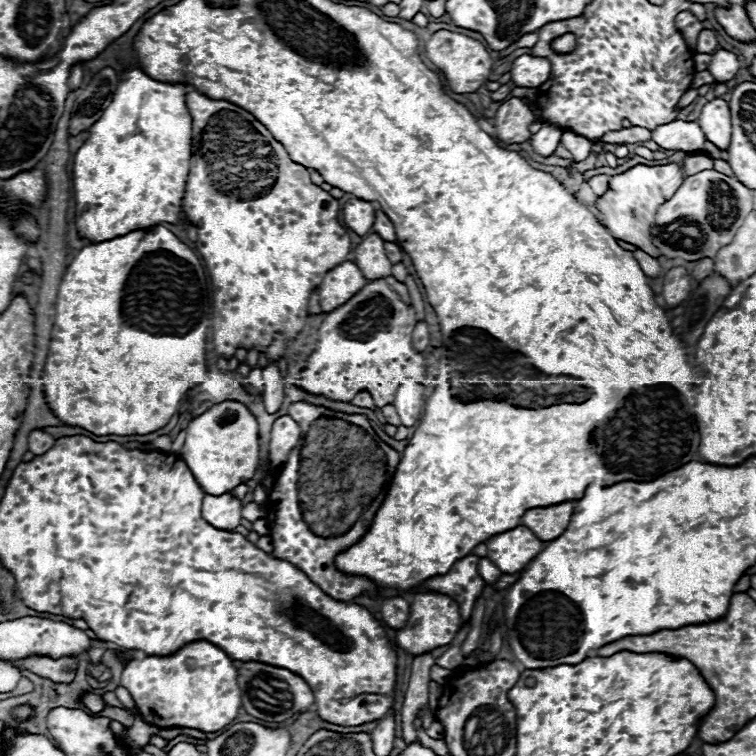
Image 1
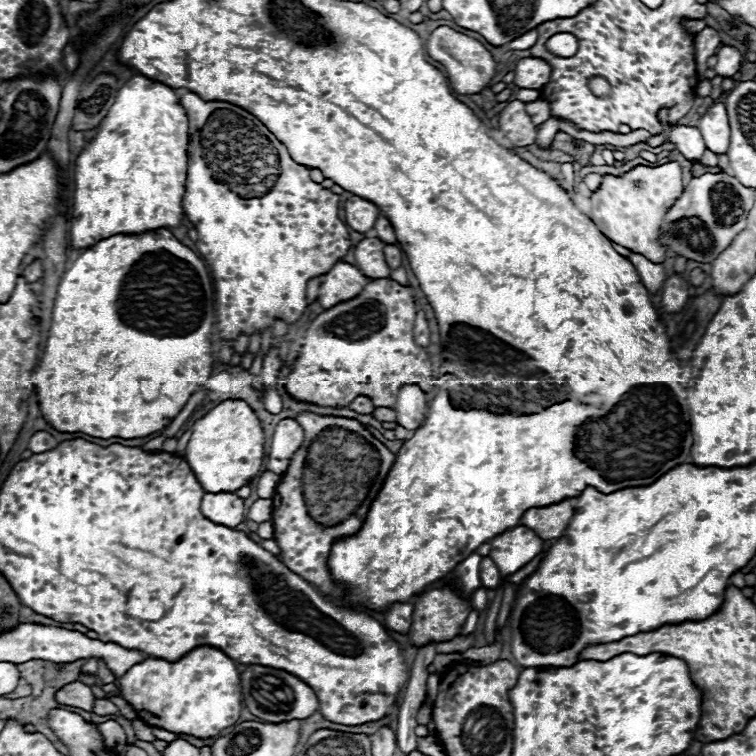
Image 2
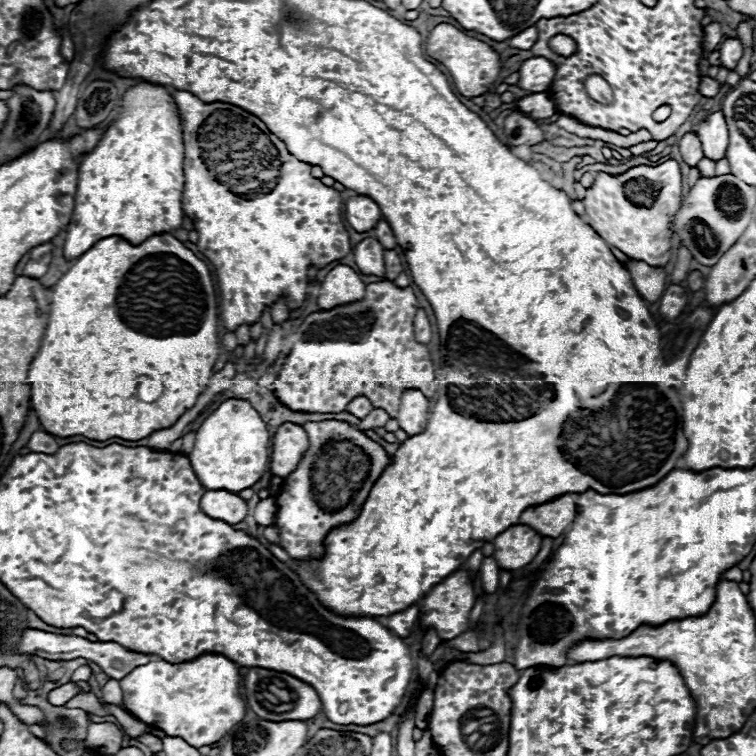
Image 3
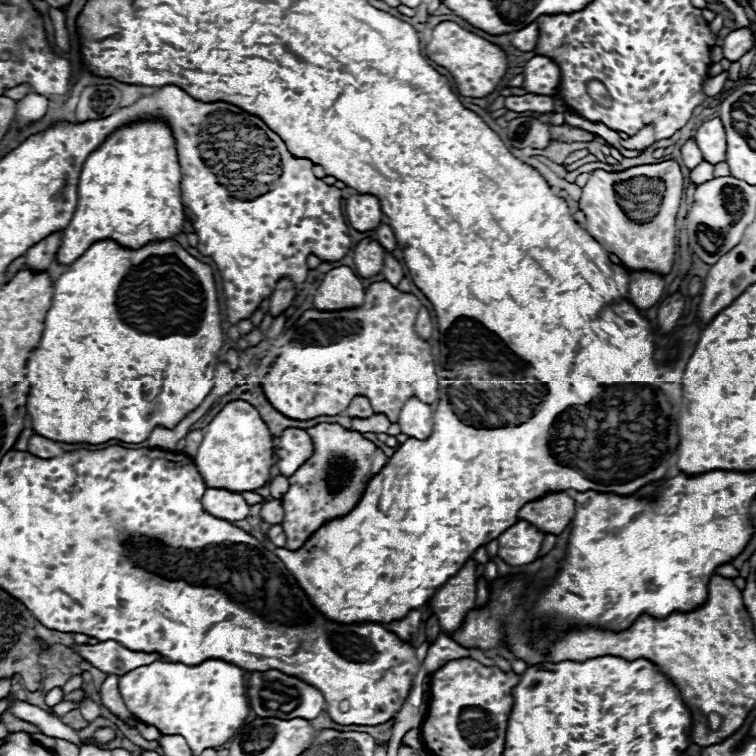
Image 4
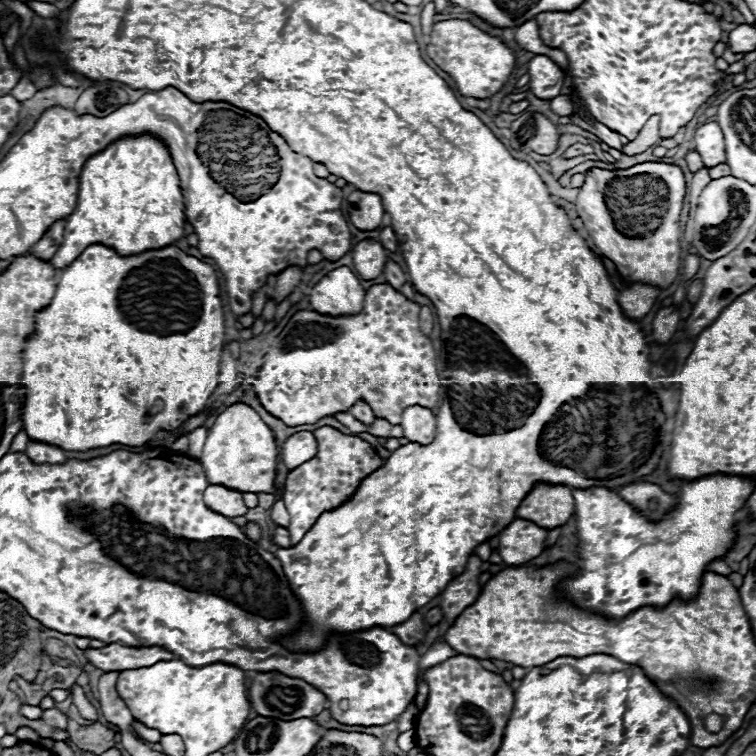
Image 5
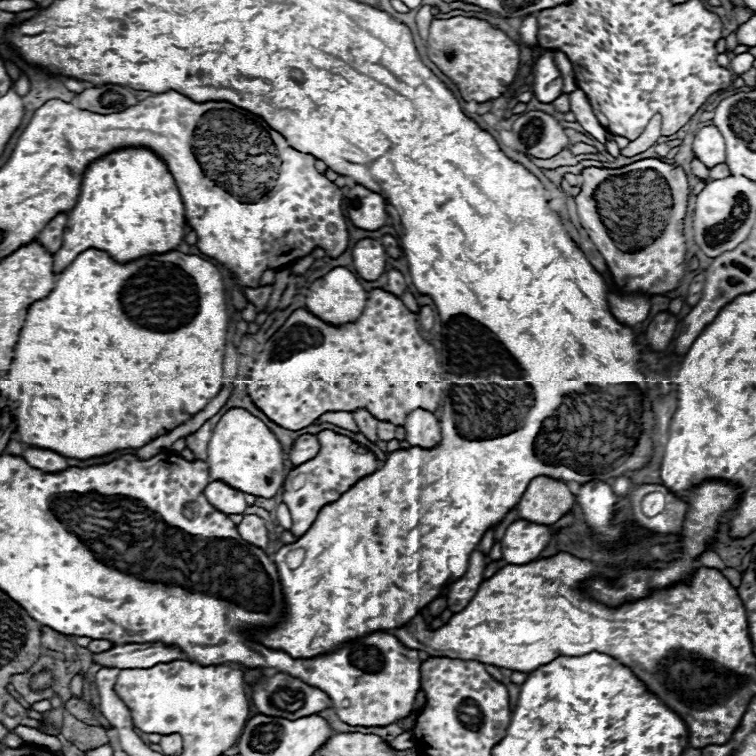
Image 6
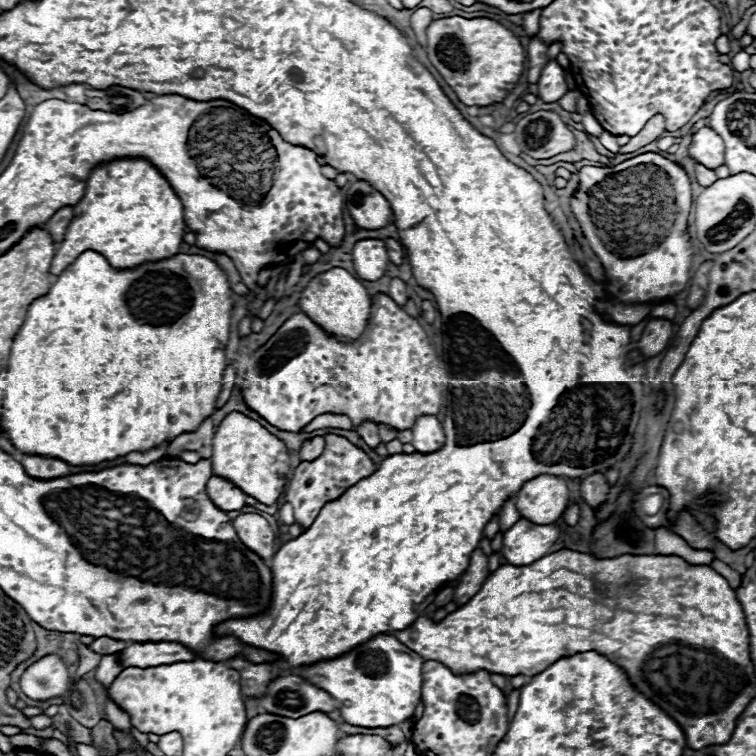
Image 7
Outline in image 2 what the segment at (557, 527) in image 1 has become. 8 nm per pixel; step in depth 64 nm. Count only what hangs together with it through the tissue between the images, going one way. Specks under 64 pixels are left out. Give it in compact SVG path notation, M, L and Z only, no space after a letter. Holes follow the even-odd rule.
M562 500L558 504L550 504L544 508L526 510L520 524L530 526L530 530L536 532L542 540L554 540L562 536L572 516L574 516L574 508L570 500Z

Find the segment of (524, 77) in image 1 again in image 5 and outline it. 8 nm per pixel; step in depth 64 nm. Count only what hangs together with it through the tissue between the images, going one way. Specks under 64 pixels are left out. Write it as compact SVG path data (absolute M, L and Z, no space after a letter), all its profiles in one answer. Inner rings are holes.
M534 56L534 60L528 62L528 74L528 88L536 98L552 100L560 94L564 72L558 70L558 64L552 62L548 56Z

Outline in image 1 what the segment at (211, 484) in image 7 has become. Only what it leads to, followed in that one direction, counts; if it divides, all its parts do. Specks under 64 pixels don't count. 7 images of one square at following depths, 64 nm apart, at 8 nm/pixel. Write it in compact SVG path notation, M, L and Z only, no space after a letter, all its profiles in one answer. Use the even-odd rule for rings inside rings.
M230 492L220 494L220 496L206 494L204 502L202 502L202 518L214 528L234 530L242 520L240 506L242 506L242 502L236 496L232 496Z

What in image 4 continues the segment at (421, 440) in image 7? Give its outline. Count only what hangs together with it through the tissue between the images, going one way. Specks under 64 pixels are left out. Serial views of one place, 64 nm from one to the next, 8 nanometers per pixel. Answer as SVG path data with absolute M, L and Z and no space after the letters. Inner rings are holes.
M418 398L406 400L398 424L406 436L424 440L432 432L432 406Z

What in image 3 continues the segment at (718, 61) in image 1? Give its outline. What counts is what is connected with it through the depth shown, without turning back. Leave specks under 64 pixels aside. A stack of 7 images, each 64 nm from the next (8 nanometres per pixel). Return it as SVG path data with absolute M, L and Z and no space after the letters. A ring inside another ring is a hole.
M728 38L720 44L720 64L728 70L734 70L738 60L742 58L742 44L738 38Z

